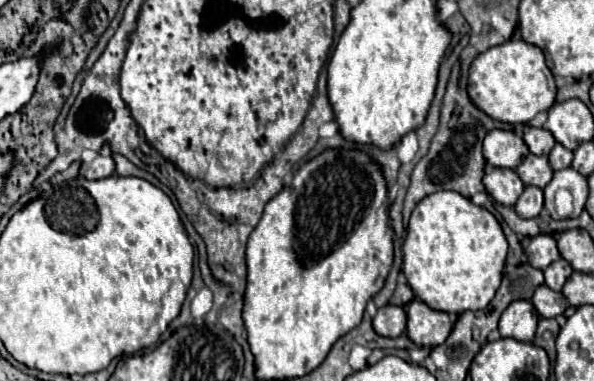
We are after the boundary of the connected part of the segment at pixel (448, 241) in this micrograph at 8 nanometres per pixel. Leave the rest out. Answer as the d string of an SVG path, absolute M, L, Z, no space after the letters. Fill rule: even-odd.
M442 190L422 198L412 210L406 240L402 244L402 254L404 254L402 272L406 274L408 286L412 288L418 300L430 304L430 308L440 312L462 314L466 310L482 310L490 304L502 280L506 252L508 252L506 236L498 220L488 210L472 204L468 198L464 198L458 192Z

